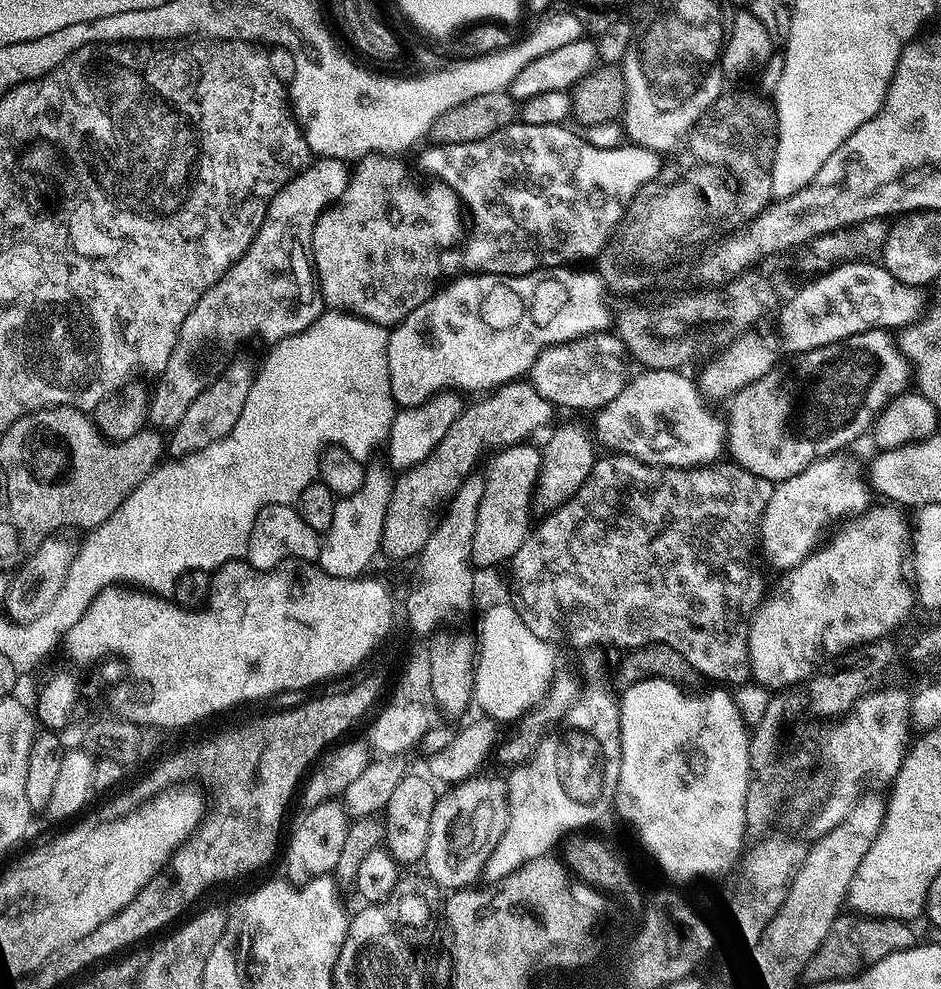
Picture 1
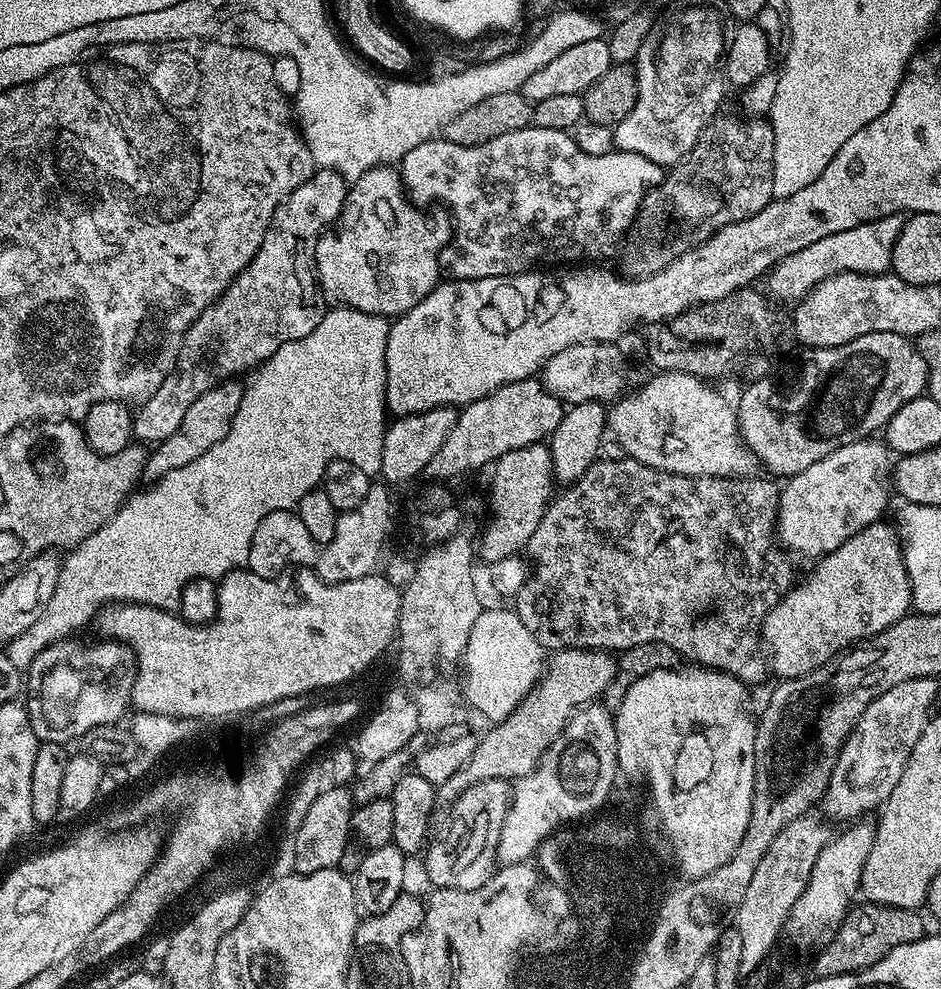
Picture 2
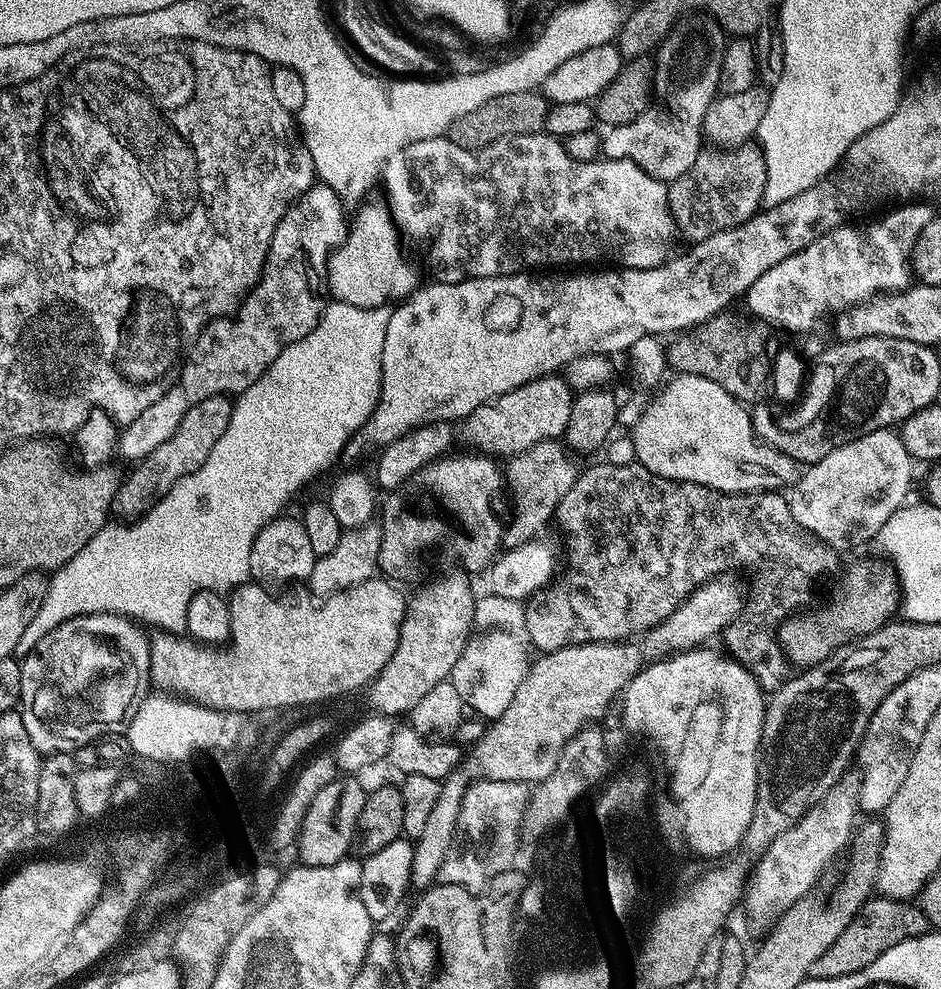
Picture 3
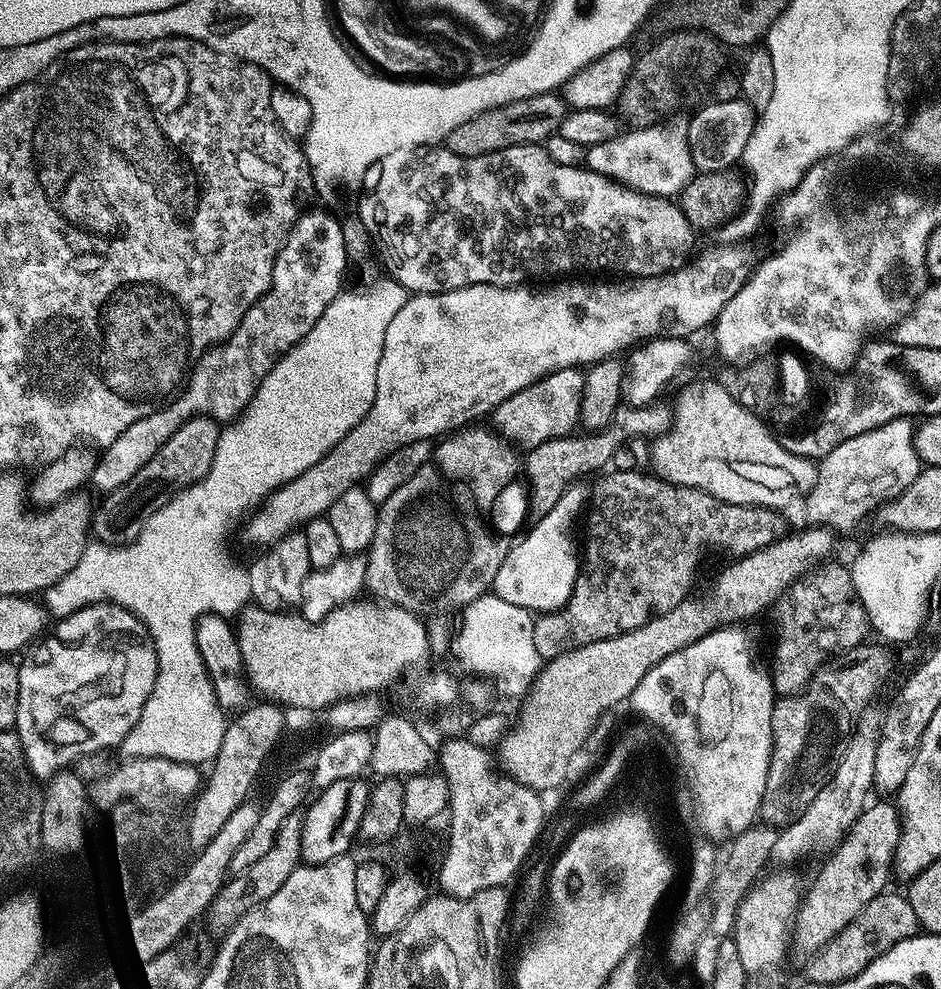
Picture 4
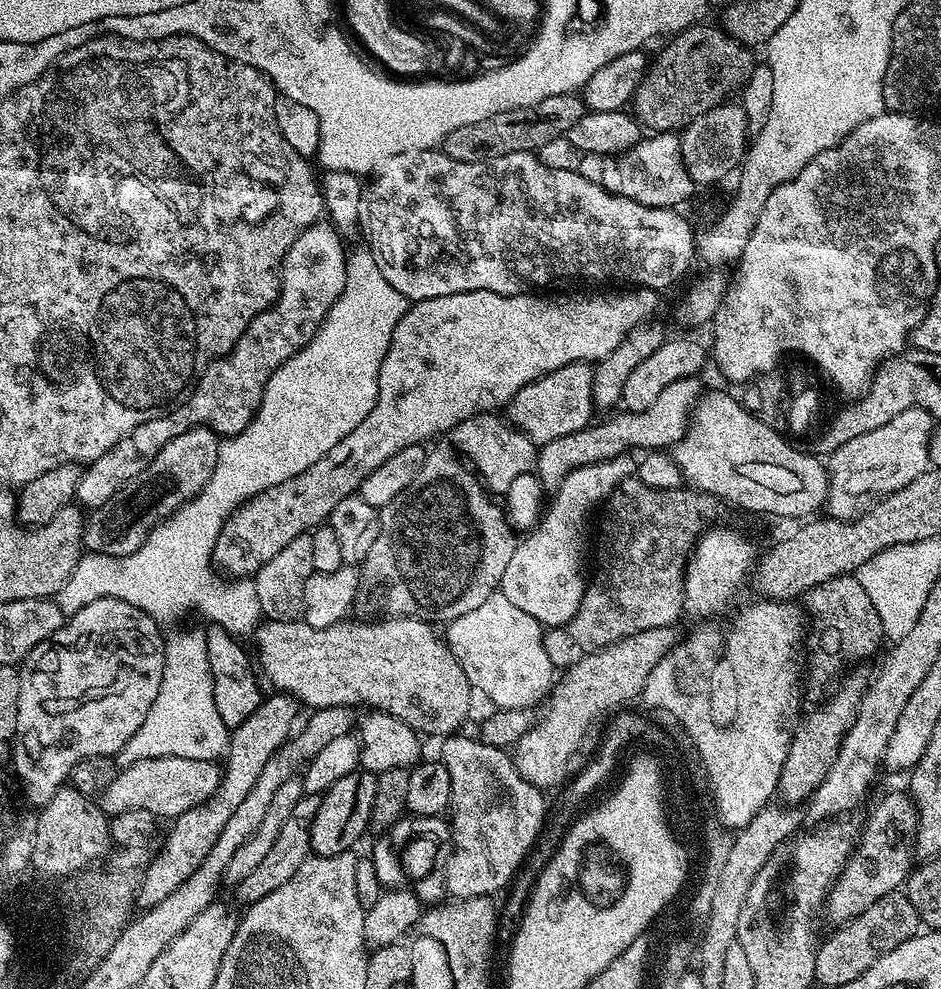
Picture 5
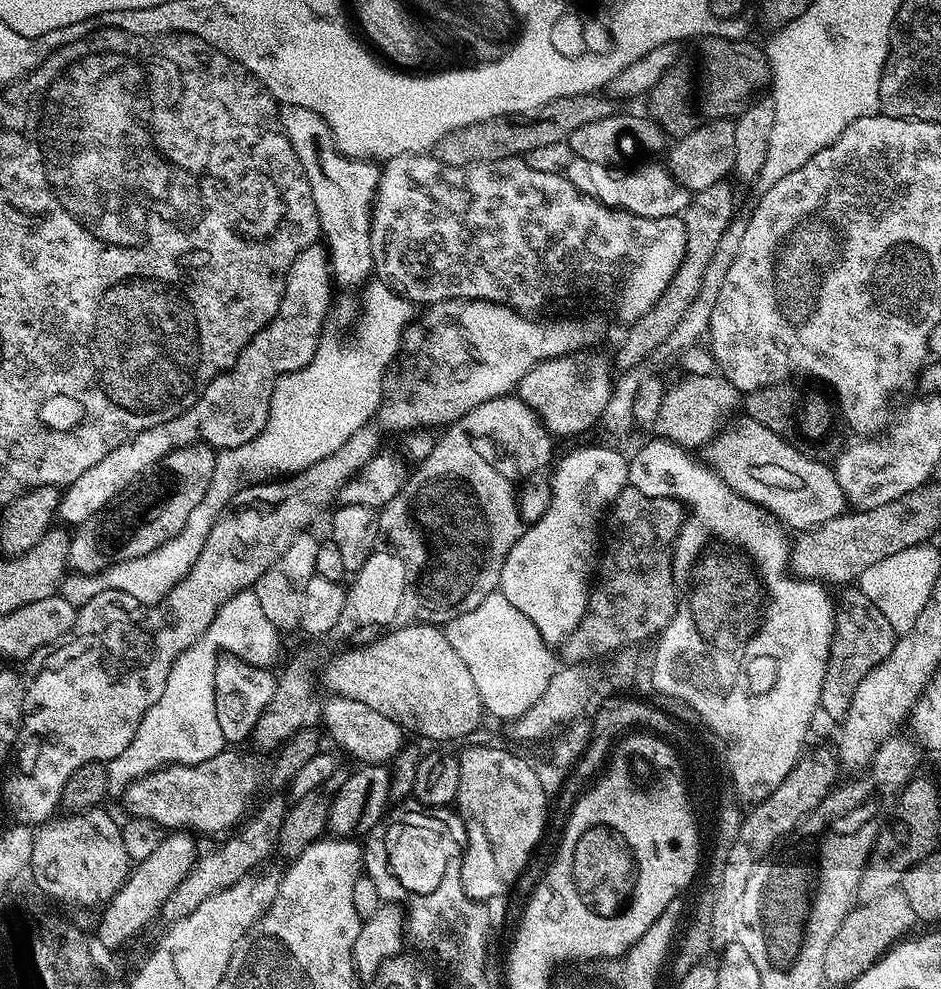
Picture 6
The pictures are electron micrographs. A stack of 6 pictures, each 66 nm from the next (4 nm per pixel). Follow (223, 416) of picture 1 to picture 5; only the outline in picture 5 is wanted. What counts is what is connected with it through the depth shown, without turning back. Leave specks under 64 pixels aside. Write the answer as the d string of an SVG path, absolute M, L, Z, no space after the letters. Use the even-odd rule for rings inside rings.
M191 428L186 430L186 434L178 434L178 438L173 438L158 450L158 458L142 470L130 482L123 484L102 506L91 509L87 513L84 521L84 548L88 552L97 552L103 556L125 556L134 554L142 542L168 517L173 516L175 512L182 507L188 500L192 500L210 482L214 474L214 466L218 466L218 450L220 449L221 437L217 436L214 430L209 428Z

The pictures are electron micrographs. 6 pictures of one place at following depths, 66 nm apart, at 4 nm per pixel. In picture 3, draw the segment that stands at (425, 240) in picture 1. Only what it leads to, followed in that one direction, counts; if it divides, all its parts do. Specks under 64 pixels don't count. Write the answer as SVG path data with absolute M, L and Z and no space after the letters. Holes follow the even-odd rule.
M383 199L372 200L369 204L364 204L356 212L356 220L354 216L354 223L348 229L348 236L340 244L339 248L332 253L328 258L328 279L326 281L328 285L328 290L333 301L349 304L350 306L358 306L359 308L382 308L391 305L393 302L404 302L411 297L412 293L416 291L417 288L421 287L422 279L416 273L416 268L411 264L410 261L404 257L404 252L400 249L400 240L402 241L401 233L398 231L395 222L392 221L392 211L389 210L387 203Z

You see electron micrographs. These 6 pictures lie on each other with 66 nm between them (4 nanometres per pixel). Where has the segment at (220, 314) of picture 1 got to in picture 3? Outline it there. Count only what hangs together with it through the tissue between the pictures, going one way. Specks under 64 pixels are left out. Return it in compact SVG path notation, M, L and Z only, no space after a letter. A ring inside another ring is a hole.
M317 182L289 207L288 213L276 227L274 238L270 242L268 257L264 263L264 273L260 276L258 283L245 296L244 301L240 303L231 318L212 320L200 331L199 338L192 341L184 357L184 363L180 365L178 379L173 383L172 388L166 390L166 394L162 394L162 398L158 398L154 406L142 410L142 414L138 414L134 422L123 425L118 436L119 459L139 462L145 460L150 454L154 454L154 450L158 450L158 446L162 446L162 442L167 442L170 434L178 430L190 406L198 406L198 402L215 396L229 398L239 396L247 388L254 386L254 382L258 382L262 374L266 374L274 358L278 358L278 354L282 354L286 346L306 338L306 334L310 334L310 330L318 326L320 315L324 313L326 307L326 297L329 295L326 283L328 258L346 239L350 227L349 217L348 220L344 217L344 206L346 206L345 201L338 194L334 194L330 186Z

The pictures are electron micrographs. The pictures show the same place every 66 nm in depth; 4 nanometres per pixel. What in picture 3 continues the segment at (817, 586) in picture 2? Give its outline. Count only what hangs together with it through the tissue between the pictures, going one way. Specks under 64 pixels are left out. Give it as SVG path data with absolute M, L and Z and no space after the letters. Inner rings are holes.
M852 568L844 576L840 592L821 608L813 607L803 614L793 615L781 624L780 646L791 665L796 667L797 664L797 669L800 670L812 668L839 648L843 648L853 638L868 636L883 628L897 615L900 607L901 590L896 578L879 580L868 568Z

